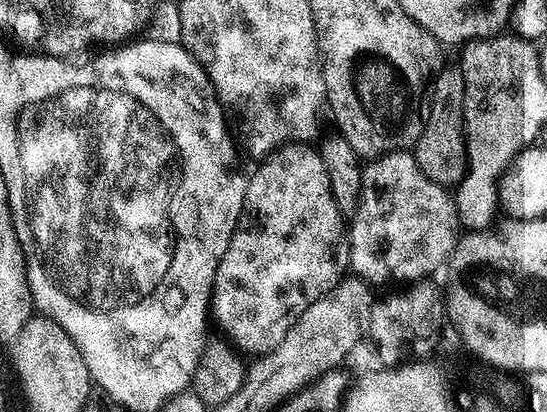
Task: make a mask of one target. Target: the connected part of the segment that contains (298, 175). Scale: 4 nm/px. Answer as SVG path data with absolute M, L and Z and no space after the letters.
M290 144L282 146L280 150L273 151L258 166L261 167L253 175L251 173L248 175L245 184L245 199L241 209L241 218L237 221L237 227L231 236L231 244L227 244L227 252L223 252L223 260L217 269L211 303L211 314L215 322L218 322L226 330L224 333L228 335L240 351L246 352L245 350L247 350L253 354L252 356L270 354L283 340L283 336L287 336L289 329L300 320L303 312L307 312L307 308L311 304L315 304L315 300L319 300L325 294L329 294L331 288L335 288L335 284L346 277L347 267L349 266L347 234L345 230L341 231L343 219L339 208L335 204L335 196L331 196L331 180L327 180L327 168L323 168L323 160L320 153L309 144Z

